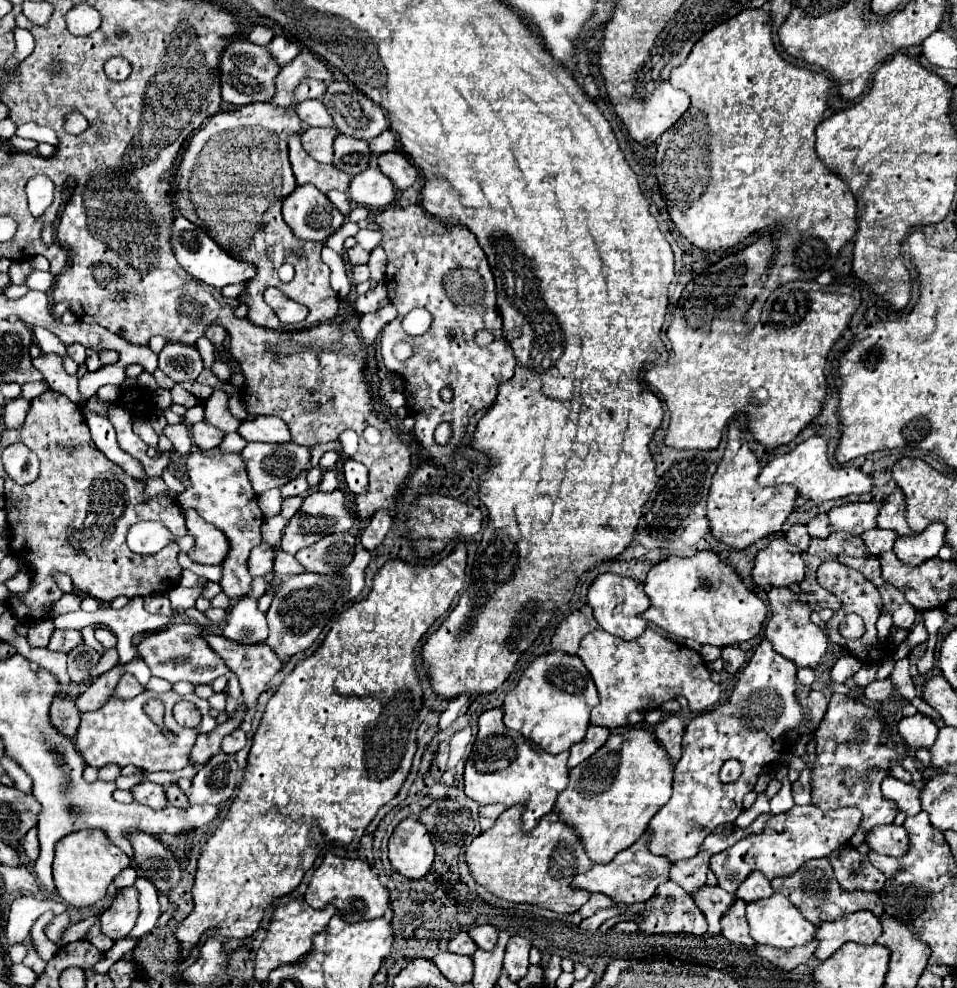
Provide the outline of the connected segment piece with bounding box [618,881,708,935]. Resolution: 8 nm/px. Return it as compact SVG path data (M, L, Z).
M666 881L662 883L662 887L658 887L658 891L654 893L654 897L650 901L644 903L644 911L634 913L628 909L626 903L618 903L620 911L624 917L628 917L630 921L636 921L640 931L644 933L690 933L690 935L704 935L708 925L706 925L706 917L702 915L702 911L698 911L698 907L694 905L692 897L674 881Z

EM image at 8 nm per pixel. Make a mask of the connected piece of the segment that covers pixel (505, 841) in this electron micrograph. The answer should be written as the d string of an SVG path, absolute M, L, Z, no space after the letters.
M524 805L506 809L492 829L484 831L468 845L466 863L470 865L470 873L480 885L506 901L534 903L556 913L578 911L590 899L590 891L572 887L572 877L594 865L586 855L582 839L572 825L560 819L558 811L546 813L532 831L524 833L522 811Z

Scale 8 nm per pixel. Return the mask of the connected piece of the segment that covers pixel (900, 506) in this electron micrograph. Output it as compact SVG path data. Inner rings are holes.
M896 489L882 505L878 515L878 527L894 529L898 535L914 535L914 531L906 523L906 497L900 489Z

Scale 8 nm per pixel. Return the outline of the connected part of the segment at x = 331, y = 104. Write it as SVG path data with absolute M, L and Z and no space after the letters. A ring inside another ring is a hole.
M332 81L322 97L322 103L342 135L372 141L388 127L384 111L348 81Z

